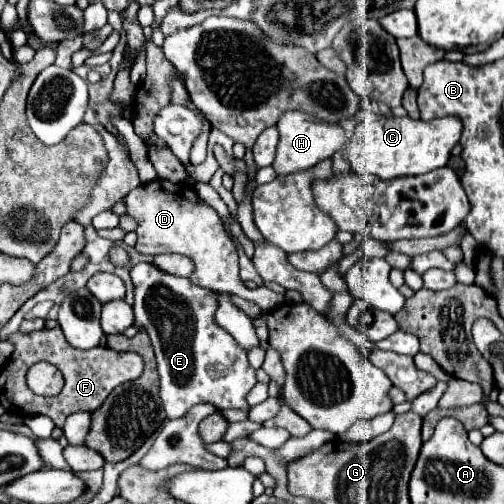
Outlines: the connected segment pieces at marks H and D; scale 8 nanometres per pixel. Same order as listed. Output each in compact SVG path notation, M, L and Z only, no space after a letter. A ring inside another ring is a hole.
M303 111L283 113L277 123L277 129L279 129L279 145L277 145L277 157L273 161L273 169L279 175L289 175L301 169L309 169L319 161L329 159L345 145L345 131L339 123L319 121Z
M157 179L133 189L125 197L125 207L125 213L137 221L135 249L139 253L187 255L195 265L189 281L193 281L197 287L239 295L243 299L256 302L263 311L273 310L285 302L284 295L275 293L265 286L249 289L243 285L243 281L239 279L239 263L233 241L227 237L217 211L211 205L201 203L191 185L173 185L171 181Z

